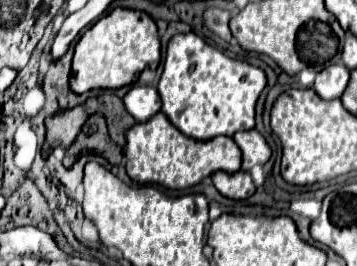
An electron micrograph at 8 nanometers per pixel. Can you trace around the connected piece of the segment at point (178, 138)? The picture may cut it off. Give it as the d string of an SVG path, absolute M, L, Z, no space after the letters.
M157 112L147 122L139 122L127 132L125 144L127 174L139 184L159 184L171 190L181 190L199 184L205 176L223 170L237 172L241 168L241 150L229 136L217 136L209 142L187 138L179 132L163 112Z

